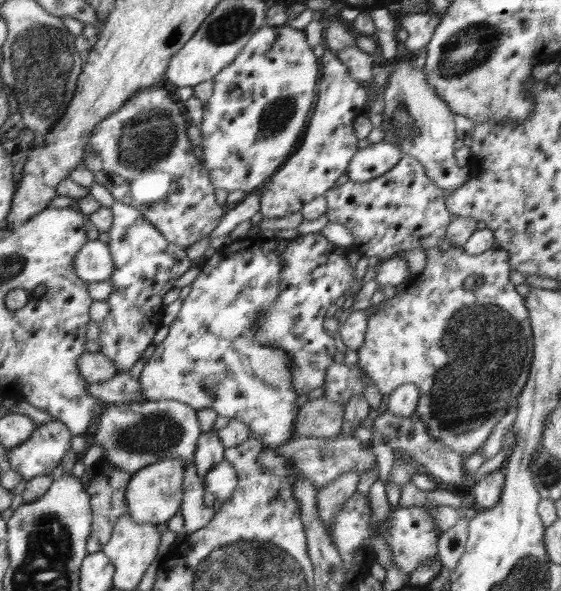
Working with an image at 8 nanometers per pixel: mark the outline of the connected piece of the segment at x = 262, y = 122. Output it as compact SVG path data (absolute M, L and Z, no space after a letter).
M263 24L252 34L238 56L216 74L213 94L204 108L204 119L200 124L202 165L208 169L214 188L250 192L284 164L306 126L306 117L317 90L319 69L319 59L308 46L304 30L292 29L287 24L274 27Z

